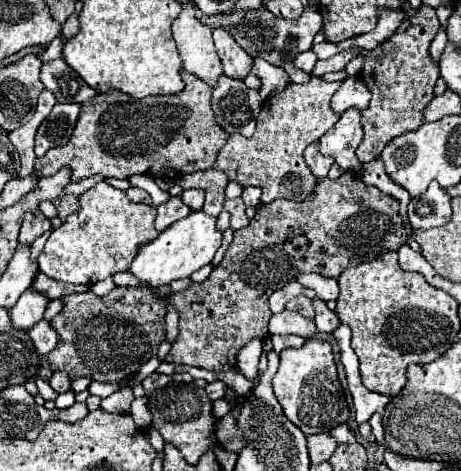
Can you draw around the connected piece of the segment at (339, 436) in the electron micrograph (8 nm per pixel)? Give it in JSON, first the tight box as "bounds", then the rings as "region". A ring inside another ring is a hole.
{"bounds":[332,424,356,444],"region":[[[346,424],[340,426],[340,428],[334,428],[334,430],[332,430],[332,436],[334,436],[334,440],[338,440],[338,444],[350,444],[350,442],[356,440],[354,434],[348,430]]]}

